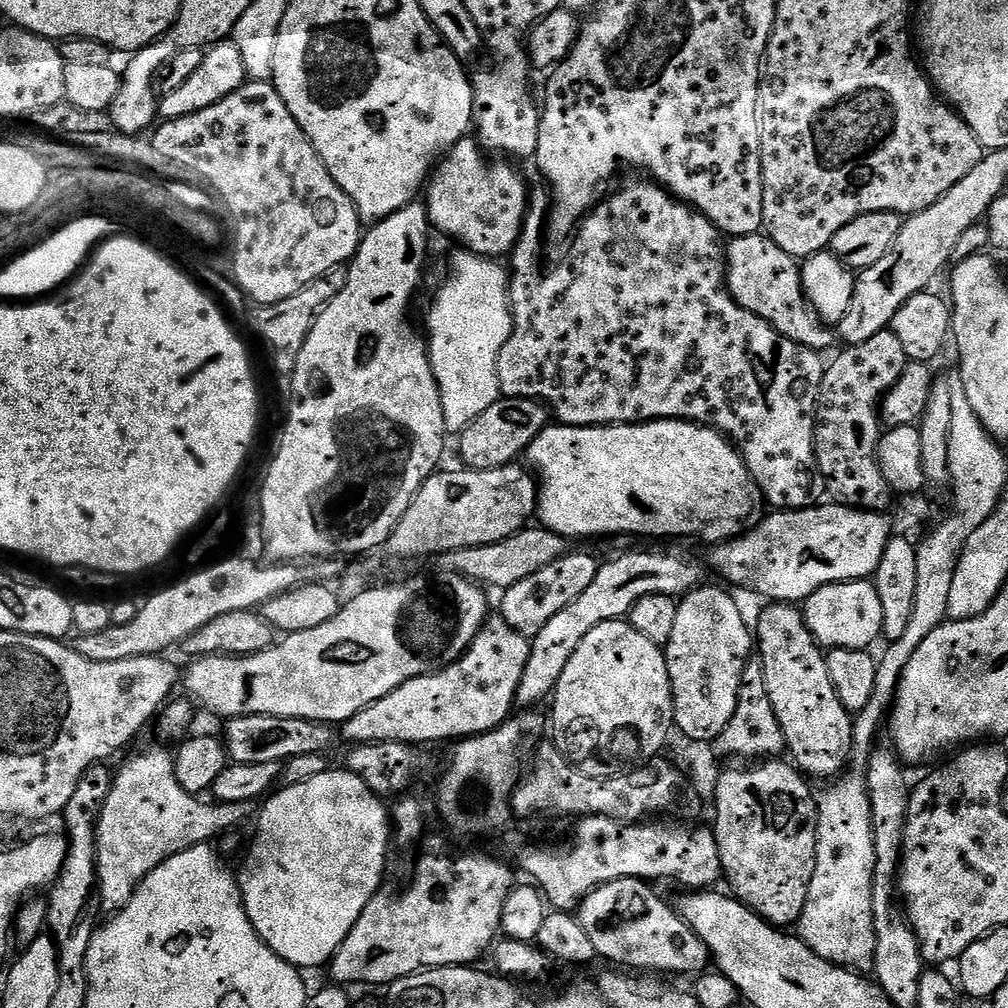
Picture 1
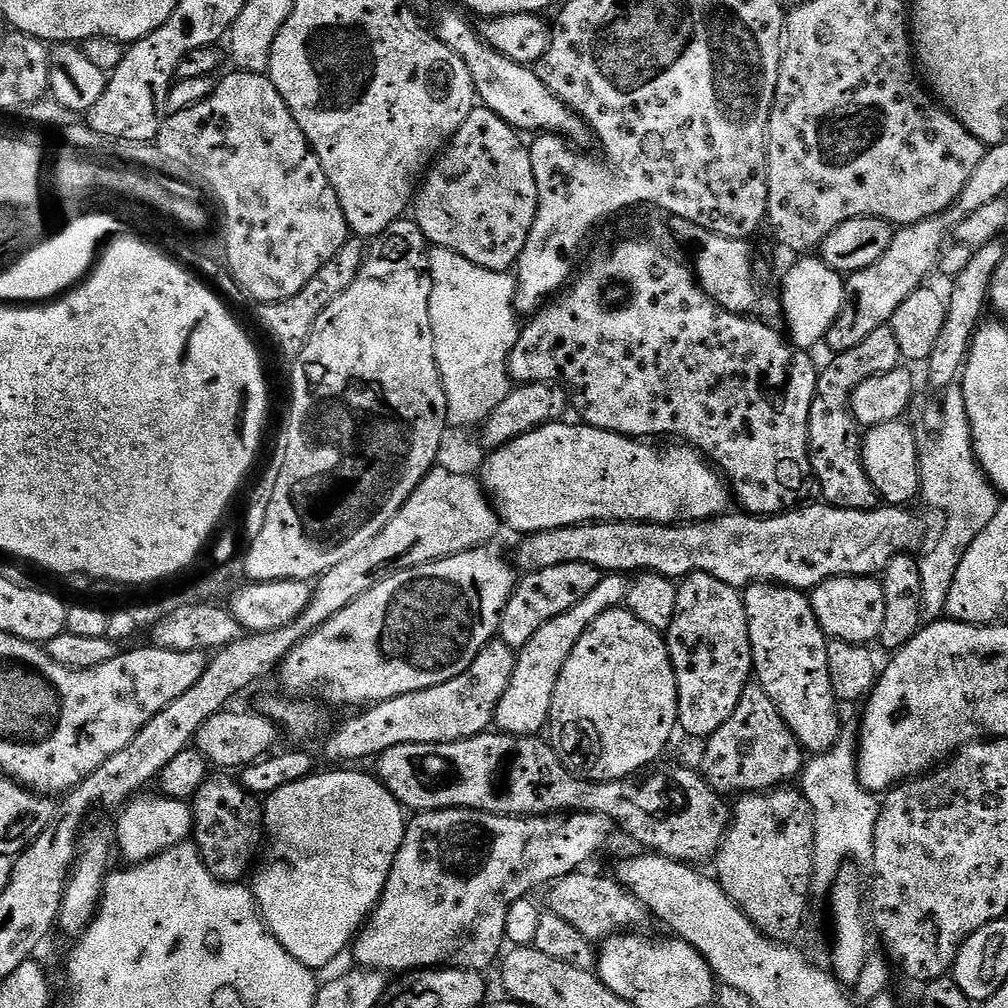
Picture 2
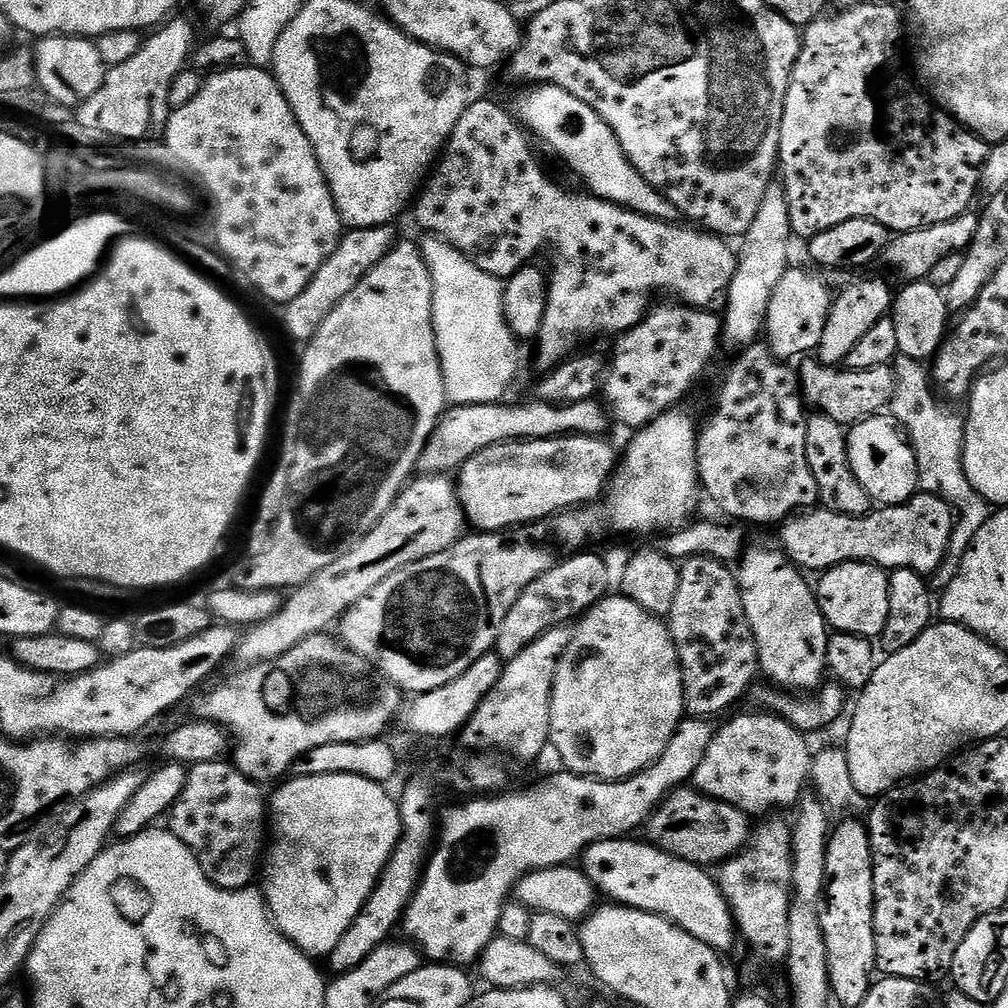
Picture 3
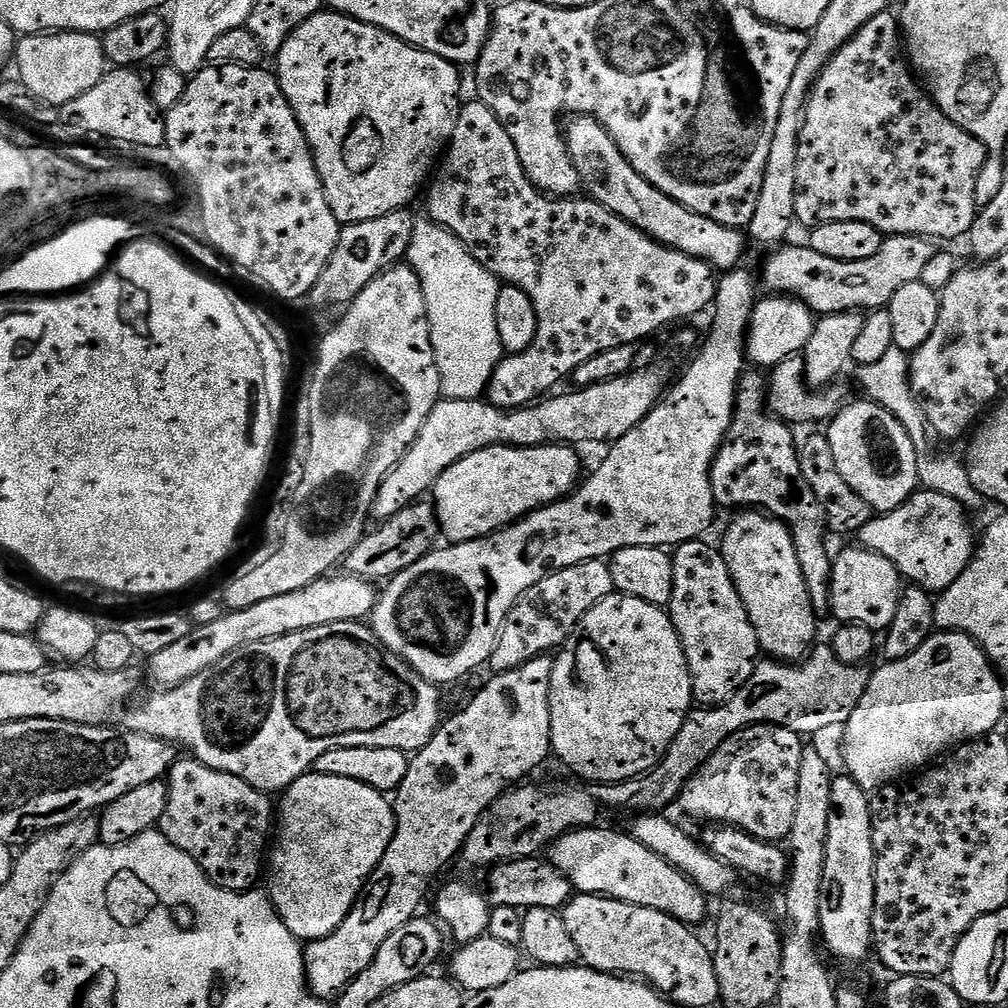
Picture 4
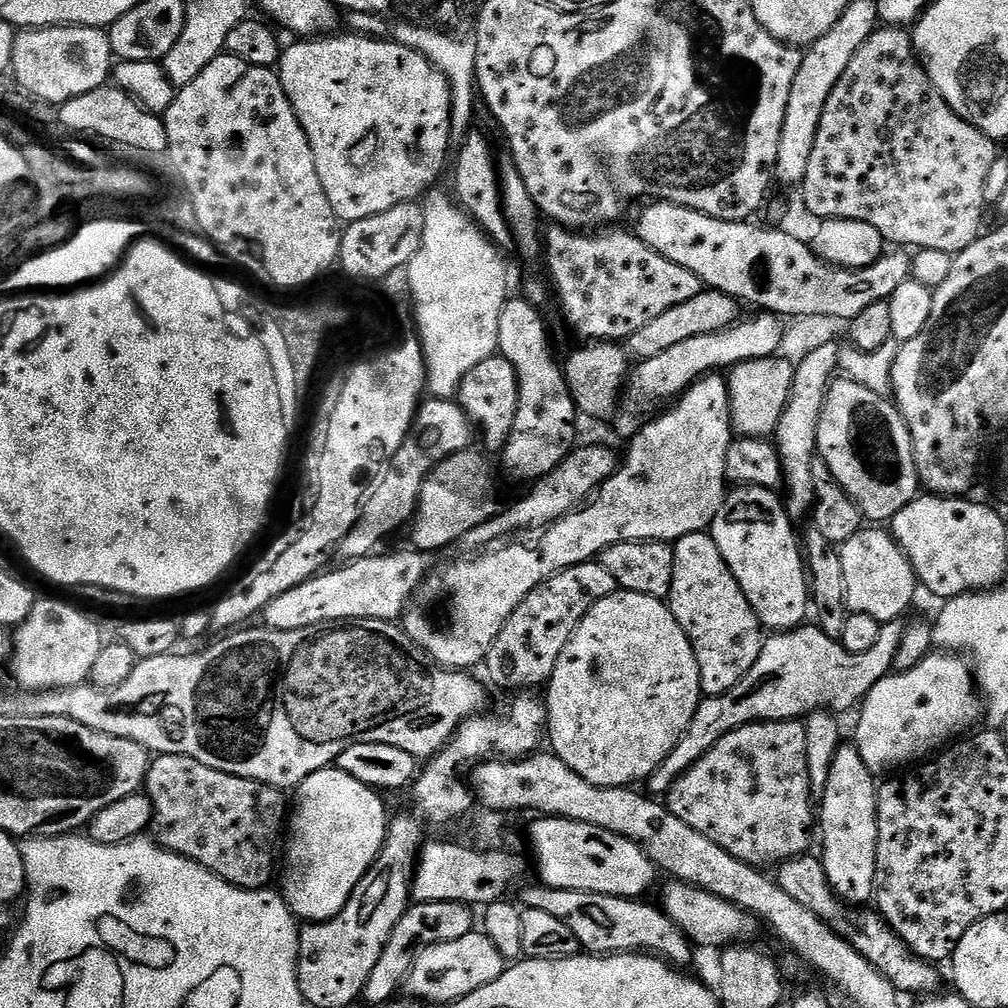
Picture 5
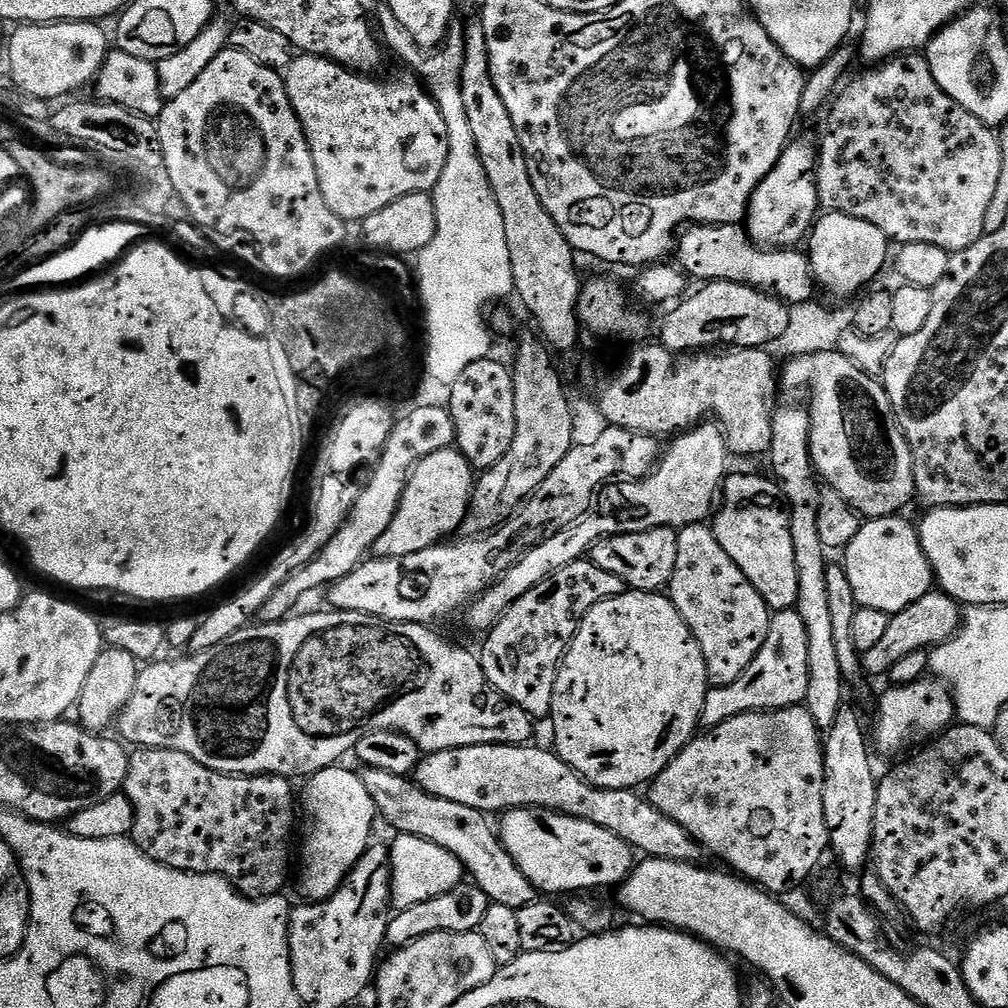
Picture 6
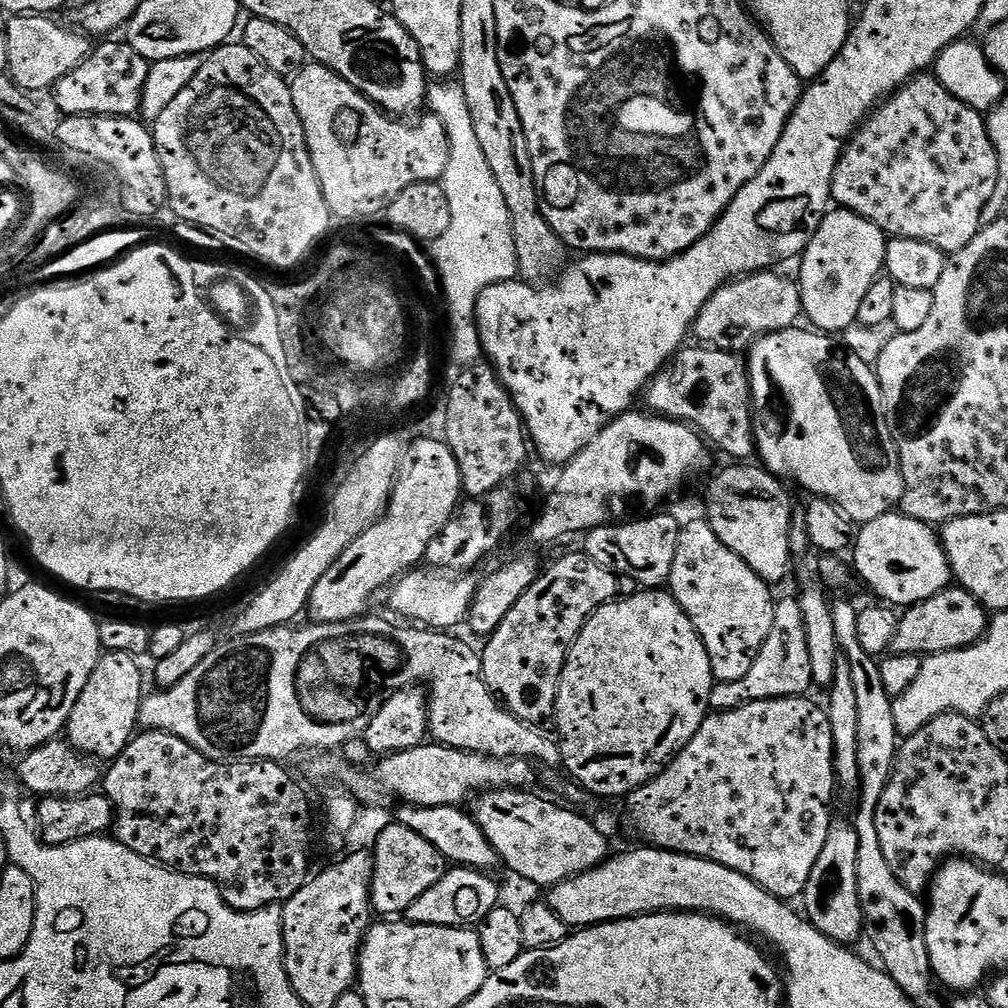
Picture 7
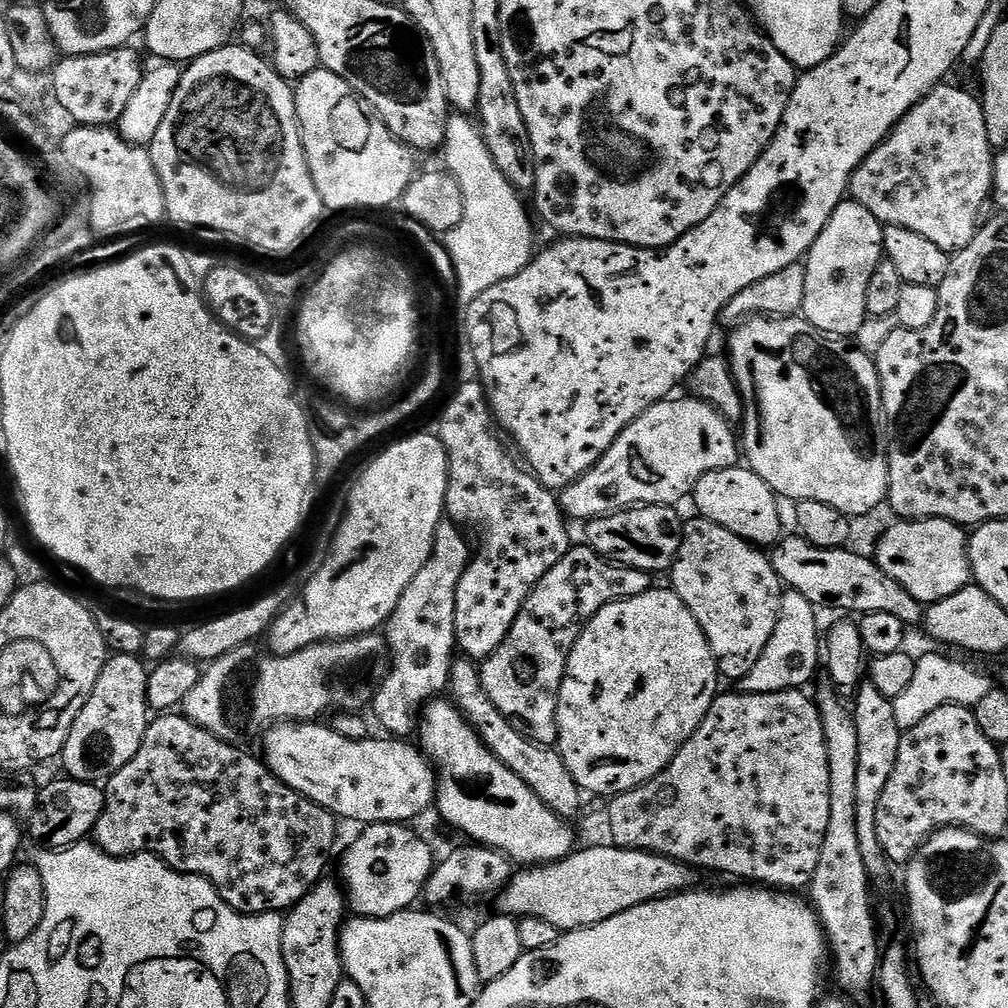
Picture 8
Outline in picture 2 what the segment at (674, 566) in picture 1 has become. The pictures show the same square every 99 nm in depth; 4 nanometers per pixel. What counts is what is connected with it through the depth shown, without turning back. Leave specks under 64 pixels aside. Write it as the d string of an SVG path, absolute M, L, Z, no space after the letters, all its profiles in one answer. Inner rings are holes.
M624 574L601 575L598 586L574 606L574 610L566 610L566 614L558 614L551 622L546 622L524 648L519 649L514 678L510 678L510 686L506 686L506 694L502 694L502 702L496 707L495 727L512 736L534 736L549 727L552 714L552 695L558 686L558 678L562 674L562 666L566 666L566 658L578 646L578 638L586 634L586 630L602 614L612 608L624 604L628 593L629 577Z

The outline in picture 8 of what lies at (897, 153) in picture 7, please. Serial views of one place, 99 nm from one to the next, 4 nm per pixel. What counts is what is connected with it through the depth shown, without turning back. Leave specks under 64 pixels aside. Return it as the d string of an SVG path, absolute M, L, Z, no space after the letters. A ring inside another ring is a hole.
M941 82L937 84L936 87L930 89L930 91L897 122L892 133L860 163L858 170L854 170L854 174L852 175L850 196L857 204L866 206L866 210L870 210L870 214L874 214L874 218L878 218L880 224L885 226L902 226L902 230L914 230L914 234L922 234L922 238L930 238L930 242L934 242L934 246L938 246L938 250L955 254L966 250L966 246L970 246L970 242L974 242L976 232L982 223L980 211L983 210L984 203L986 203L987 200L989 203L990 197L992 196L994 149L990 138L986 134L986 114L984 113L984 107L980 105L979 95L973 94L973 96L971 96L966 89L959 88L956 84L948 83L949 82Z

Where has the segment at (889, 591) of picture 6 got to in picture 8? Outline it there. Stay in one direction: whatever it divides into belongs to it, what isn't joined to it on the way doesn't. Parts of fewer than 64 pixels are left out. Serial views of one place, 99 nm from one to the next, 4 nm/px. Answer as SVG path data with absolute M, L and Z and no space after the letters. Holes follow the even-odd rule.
M900 520L884 532L876 544L876 565L891 580L910 590L922 605L942 602L950 594L969 587L972 567L968 561L968 536L961 525L949 520Z

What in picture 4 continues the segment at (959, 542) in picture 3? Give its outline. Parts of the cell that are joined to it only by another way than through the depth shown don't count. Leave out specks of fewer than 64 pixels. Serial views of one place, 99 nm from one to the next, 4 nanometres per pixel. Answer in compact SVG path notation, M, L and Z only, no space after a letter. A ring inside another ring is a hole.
M898 347L886 350L885 356L879 362L870 362L869 364L859 365L860 384L864 387L863 395L871 400L874 404L880 404L887 412L894 414L894 418L898 418L898 422L902 422L902 426L906 430L906 434L910 434L910 442L914 442L916 447L916 461L918 462L918 474L920 475L920 484L927 491L937 492L938 494L946 494L950 498L957 500L959 504L963 504L965 509L973 510L979 504L982 504L982 497L977 489L970 482L970 476L964 467L964 461L958 455L947 456L944 452L939 452L932 445L934 441L934 433L928 426L928 420L924 417L924 411L919 400L916 399L912 383L910 382L910 374L908 366L910 363L909 353L902 351Z

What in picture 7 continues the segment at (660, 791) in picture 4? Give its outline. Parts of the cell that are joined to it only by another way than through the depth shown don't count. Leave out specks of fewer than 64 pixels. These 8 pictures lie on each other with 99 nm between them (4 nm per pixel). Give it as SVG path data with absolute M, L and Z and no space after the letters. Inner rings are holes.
M949 586L938 594L934 594L934 598L926 598L922 602L903 609L898 622L898 630L894 634L891 651L898 654L914 654L921 658L934 652L953 652L959 648L969 648L971 644L976 644L978 641L983 640L989 628L989 613L984 605L978 602L978 598L971 596L964 588ZM776 600L774 626L770 626L770 634L758 654L754 658L754 666L750 666L746 678L738 678L738 682L713 683L710 694L710 705L713 709L725 712L736 708L739 704L749 704L759 700L773 700L783 696L803 696L810 688L808 670L808 654L802 647L802 621L800 618L800 601Z

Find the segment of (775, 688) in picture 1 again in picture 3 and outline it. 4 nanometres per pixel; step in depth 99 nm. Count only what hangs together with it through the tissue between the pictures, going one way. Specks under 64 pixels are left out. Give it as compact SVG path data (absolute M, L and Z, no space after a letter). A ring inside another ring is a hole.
M775 547L751 548L738 561L738 579L742 606L760 655L759 671L763 675L765 672L767 679L781 690L811 693L826 680L826 646L830 635L813 585L804 581L805 573L783 551Z

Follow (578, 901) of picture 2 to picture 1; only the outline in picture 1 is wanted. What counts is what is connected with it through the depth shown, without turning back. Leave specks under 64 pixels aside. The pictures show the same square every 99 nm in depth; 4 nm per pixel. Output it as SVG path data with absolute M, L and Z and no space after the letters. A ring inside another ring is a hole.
M618 878L598 886L580 904L578 918L594 942L597 957L609 960L612 966L645 968L648 972L705 971L710 964L708 947L690 930L679 911L652 888L646 880Z

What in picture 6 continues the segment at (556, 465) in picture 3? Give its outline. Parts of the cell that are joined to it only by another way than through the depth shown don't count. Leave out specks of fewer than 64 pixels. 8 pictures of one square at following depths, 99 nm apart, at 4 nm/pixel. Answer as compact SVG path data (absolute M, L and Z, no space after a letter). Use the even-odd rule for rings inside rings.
M455 447L438 450L422 458L422 462L416 464L416 469L408 478L398 510L386 526L386 532L382 534L382 538L378 538L375 555L402 558L406 554L418 554L418 550L433 548L434 545L447 541L451 532L459 533L473 487L474 469Z

